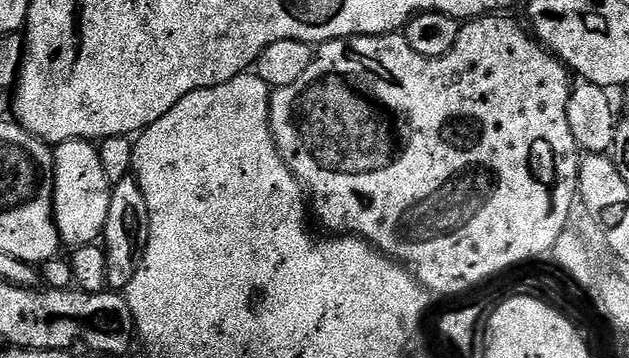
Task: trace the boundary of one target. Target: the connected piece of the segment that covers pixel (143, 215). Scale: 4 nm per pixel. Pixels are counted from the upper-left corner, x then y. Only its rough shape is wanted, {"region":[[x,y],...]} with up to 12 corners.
{"region":[[135,176],[115,182],[102,238],[108,289],[144,264],[150,210]]}

